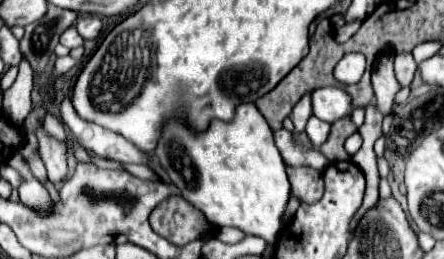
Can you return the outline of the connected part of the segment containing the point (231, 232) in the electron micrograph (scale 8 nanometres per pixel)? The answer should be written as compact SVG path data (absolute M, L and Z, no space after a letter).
M223 227L215 233L215 239L223 241L223 243L239 243L245 235L239 233L239 229L233 229L233 227Z

